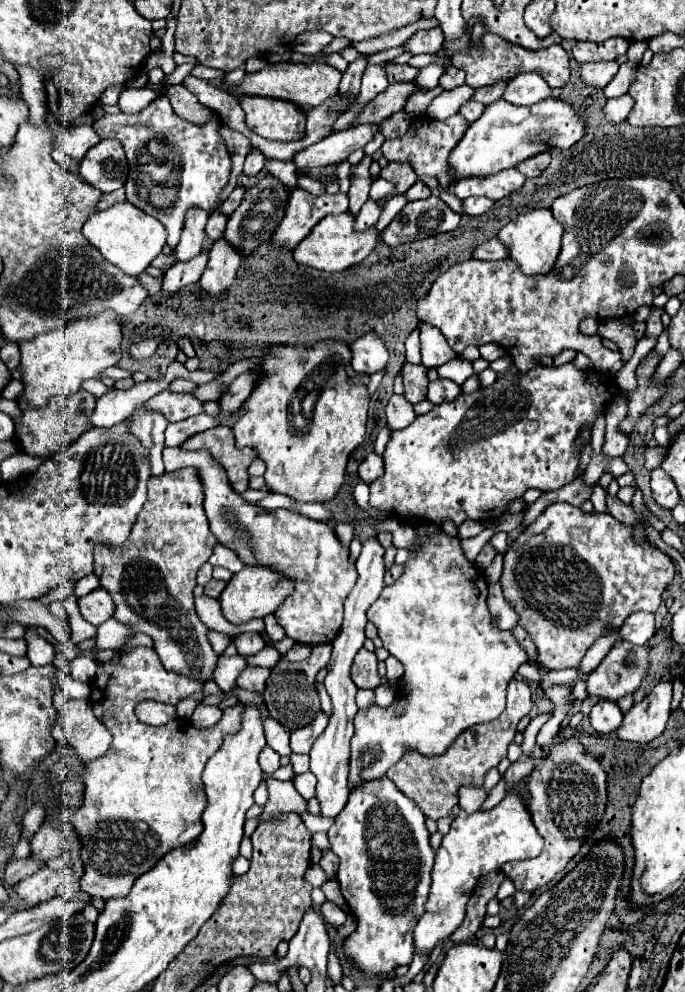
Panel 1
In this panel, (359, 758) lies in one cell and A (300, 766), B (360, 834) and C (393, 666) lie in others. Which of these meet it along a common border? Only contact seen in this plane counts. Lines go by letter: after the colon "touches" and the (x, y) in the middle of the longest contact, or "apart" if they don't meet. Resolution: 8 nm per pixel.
A: apart
B: touches (366, 781)
C: touches (400, 664)

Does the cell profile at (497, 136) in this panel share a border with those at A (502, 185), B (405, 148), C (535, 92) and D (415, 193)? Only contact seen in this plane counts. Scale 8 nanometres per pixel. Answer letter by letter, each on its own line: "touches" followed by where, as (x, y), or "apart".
A: touches (483, 177)
B: touches (452, 149)
C: touches (527, 104)
D: apart

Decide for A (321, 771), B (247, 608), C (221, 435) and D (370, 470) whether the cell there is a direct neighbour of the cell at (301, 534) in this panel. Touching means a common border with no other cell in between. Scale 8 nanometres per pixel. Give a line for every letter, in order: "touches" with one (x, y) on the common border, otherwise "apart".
A: touches (344, 601)
B: touches (277, 573)
C: touches (217, 465)
D: apart

